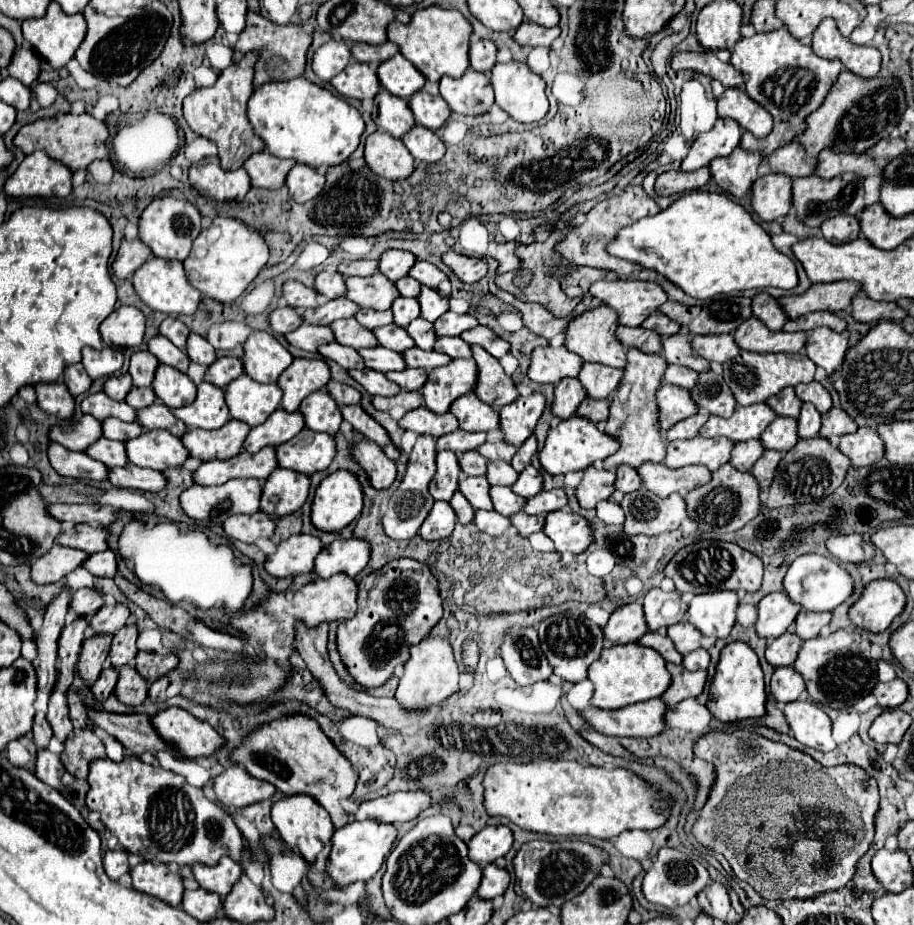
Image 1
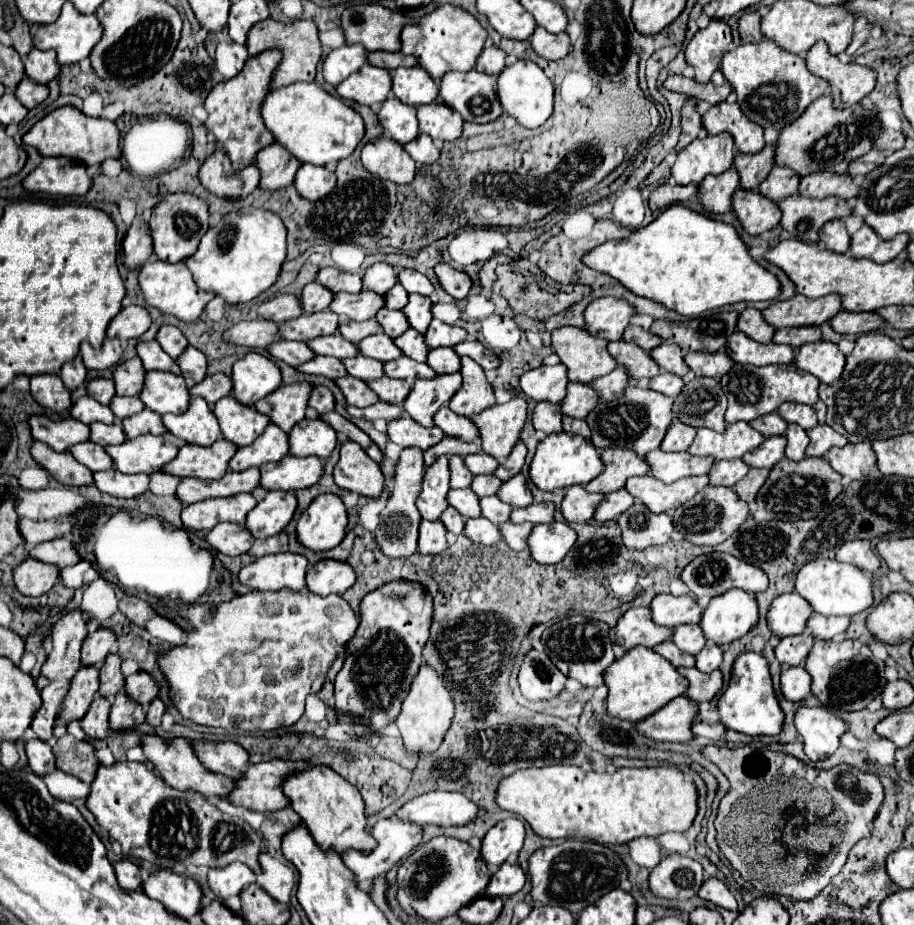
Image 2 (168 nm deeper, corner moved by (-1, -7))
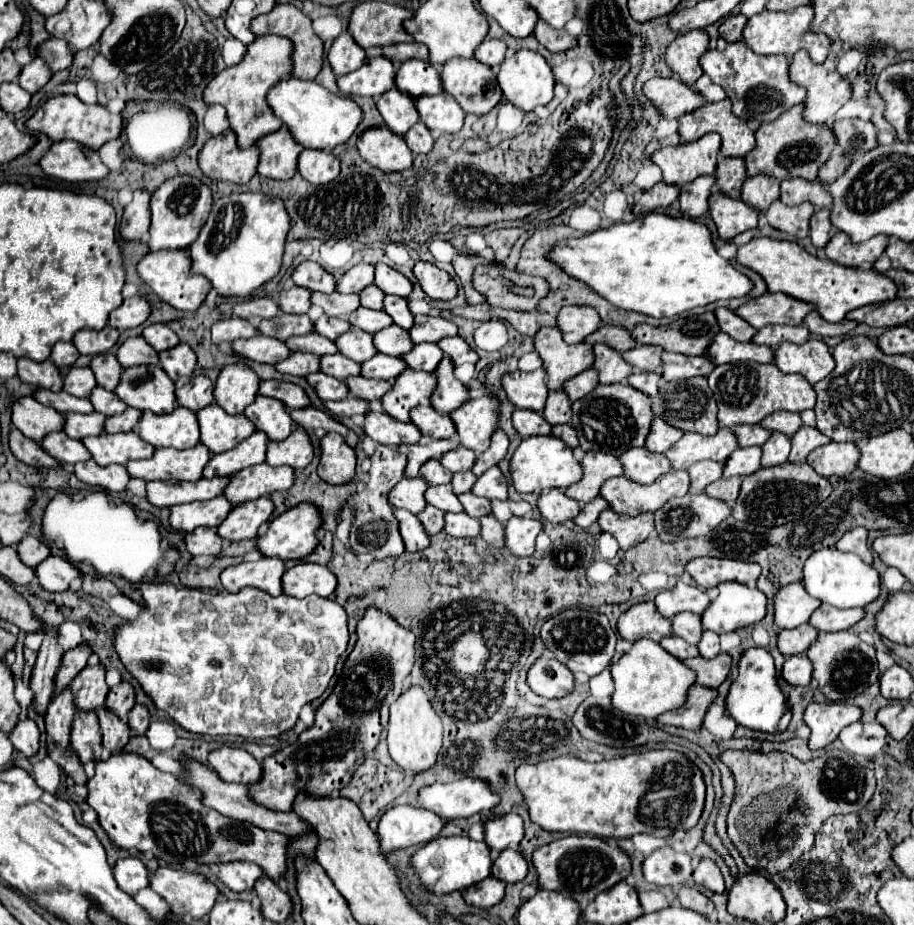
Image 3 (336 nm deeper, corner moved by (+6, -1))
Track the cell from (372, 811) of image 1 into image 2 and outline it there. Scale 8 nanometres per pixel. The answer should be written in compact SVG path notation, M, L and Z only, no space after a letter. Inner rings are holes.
M426 792L406 806L402 806L396 816L400 820L410 820L420 826L464 826L478 816L478 806L470 802L460 792Z

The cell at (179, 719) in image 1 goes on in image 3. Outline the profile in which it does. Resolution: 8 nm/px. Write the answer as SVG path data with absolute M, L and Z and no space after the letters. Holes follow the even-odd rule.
M217 748L209 752L207 764L227 782L251 784L261 778L261 764L243 748Z

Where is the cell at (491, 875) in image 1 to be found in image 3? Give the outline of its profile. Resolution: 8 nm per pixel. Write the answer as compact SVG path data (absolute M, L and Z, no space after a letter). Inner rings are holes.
M503 850L499 858L493 862L491 876L495 876L501 882L515 884L521 882L527 876L527 862L517 850Z

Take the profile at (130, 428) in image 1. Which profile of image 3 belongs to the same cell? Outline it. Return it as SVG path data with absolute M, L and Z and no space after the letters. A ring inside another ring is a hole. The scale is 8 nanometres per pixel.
M99 412L91 414L65 414L65 432L75 440L87 436L99 436L105 432L105 416Z

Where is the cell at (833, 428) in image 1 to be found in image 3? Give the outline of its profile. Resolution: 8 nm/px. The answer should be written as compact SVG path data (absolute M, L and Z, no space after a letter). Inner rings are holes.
M801 426L791 442L793 442L793 448L791 448L791 454L789 454L789 462L803 462L813 448L829 444L831 438L821 434L813 426Z

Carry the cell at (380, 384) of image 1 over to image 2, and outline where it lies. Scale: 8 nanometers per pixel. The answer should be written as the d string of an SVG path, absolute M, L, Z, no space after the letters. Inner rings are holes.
M344 376L344 378L334 378L336 386L342 390L346 404L350 406L358 406L358 408L366 408L378 402L376 394L372 394L372 390L358 378L352 376Z

